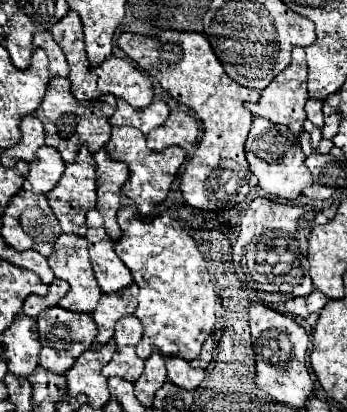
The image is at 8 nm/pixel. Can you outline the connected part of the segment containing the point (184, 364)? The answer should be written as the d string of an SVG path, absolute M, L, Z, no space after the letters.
M177 356L167 358L167 372L169 372L169 382L185 390L195 390L205 378L203 368L193 368L185 358L177 358Z

